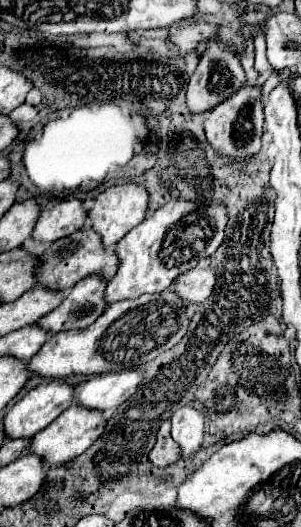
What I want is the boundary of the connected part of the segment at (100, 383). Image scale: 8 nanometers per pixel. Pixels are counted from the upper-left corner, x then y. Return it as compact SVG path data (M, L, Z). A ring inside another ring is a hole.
M135 369L97 375L77 385L77 403L101 411L115 409L133 397L141 381L143 381L143 373Z

